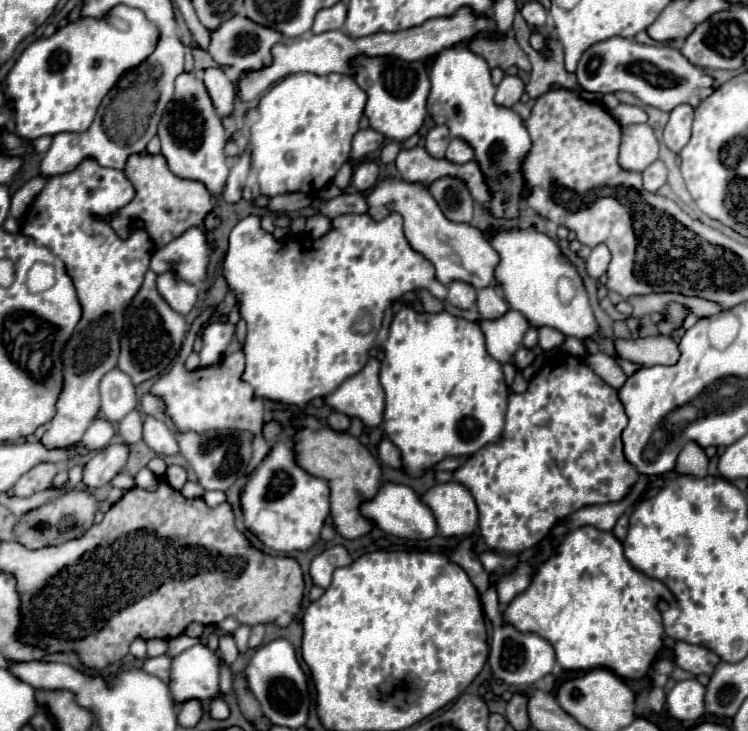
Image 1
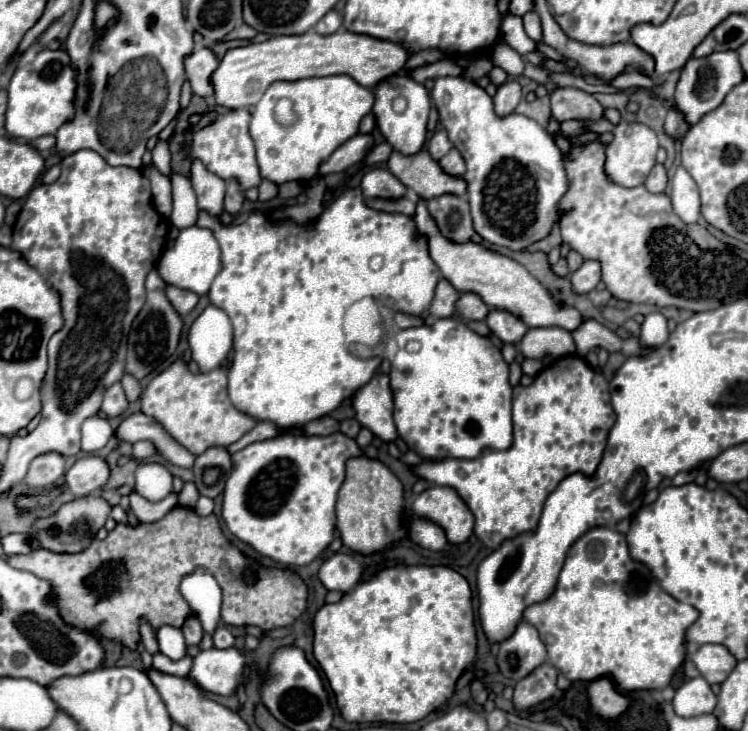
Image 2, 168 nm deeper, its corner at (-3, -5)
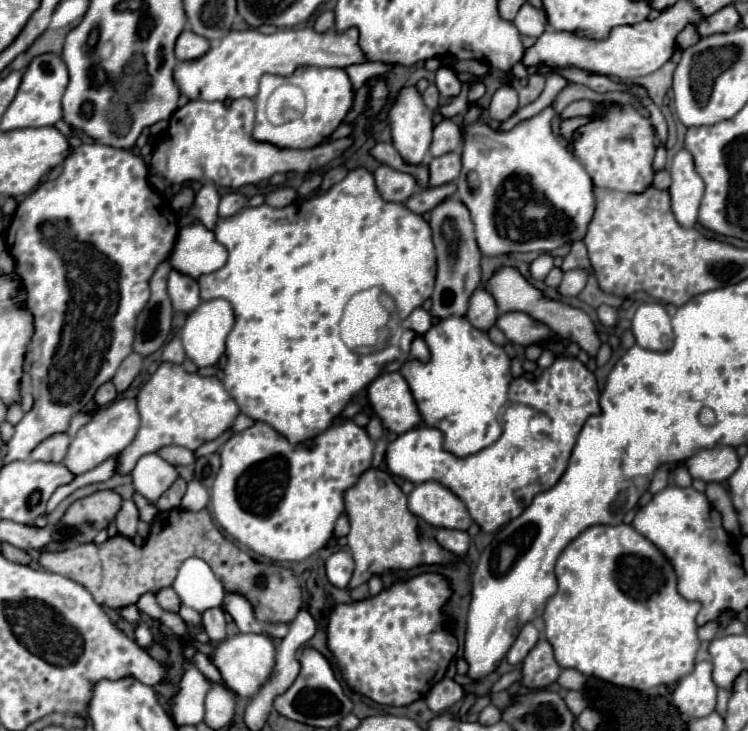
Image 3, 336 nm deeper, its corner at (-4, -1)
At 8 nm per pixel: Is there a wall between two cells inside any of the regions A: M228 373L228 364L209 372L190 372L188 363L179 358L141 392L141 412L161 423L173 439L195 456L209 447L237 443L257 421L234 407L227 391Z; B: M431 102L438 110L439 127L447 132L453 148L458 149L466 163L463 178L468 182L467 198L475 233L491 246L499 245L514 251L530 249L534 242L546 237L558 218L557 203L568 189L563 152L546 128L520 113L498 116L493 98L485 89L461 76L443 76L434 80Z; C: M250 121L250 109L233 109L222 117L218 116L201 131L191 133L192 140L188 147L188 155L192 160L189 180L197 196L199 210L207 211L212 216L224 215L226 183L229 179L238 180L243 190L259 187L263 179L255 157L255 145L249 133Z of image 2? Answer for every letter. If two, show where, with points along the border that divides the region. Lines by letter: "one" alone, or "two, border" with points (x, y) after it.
A: one
B: one
C: two, border (191, 158), (197, 158), (210, 171), (226, 180)

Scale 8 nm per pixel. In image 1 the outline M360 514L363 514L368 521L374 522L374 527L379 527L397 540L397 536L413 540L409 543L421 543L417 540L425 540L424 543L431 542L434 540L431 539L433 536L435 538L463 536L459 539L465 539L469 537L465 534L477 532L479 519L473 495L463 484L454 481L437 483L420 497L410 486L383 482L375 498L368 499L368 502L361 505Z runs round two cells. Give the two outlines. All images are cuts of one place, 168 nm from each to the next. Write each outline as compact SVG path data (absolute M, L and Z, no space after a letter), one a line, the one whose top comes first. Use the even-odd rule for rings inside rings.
M449 481L444 484L437 483L432 488L429 488L420 496L423 503L426 503L428 508L431 510L432 515L435 517L438 526L438 536L441 538L449 538L449 536L463 536L459 539L465 539L469 536L465 534L475 534L478 527L479 511L477 511L477 506L473 495L463 484L459 482Z
M383 482L379 493L373 499L368 499L360 507L360 514L368 521L374 522L374 527L398 540L399 538L409 538L409 543L421 543L417 540L425 540L424 543L431 542L438 536L438 526L435 517L426 503L422 502L419 495L416 494L410 486L404 484L395 484Z

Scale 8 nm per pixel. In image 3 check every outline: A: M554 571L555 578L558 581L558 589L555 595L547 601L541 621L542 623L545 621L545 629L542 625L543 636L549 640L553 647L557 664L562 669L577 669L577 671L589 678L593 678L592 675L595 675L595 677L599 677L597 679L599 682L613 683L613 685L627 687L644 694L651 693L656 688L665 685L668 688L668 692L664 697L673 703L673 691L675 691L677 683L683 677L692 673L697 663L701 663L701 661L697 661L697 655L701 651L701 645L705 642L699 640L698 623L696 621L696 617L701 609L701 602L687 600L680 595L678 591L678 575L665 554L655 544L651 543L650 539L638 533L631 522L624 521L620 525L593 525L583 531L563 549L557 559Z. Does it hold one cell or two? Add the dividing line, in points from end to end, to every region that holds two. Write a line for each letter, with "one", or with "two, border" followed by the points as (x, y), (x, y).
A: one

